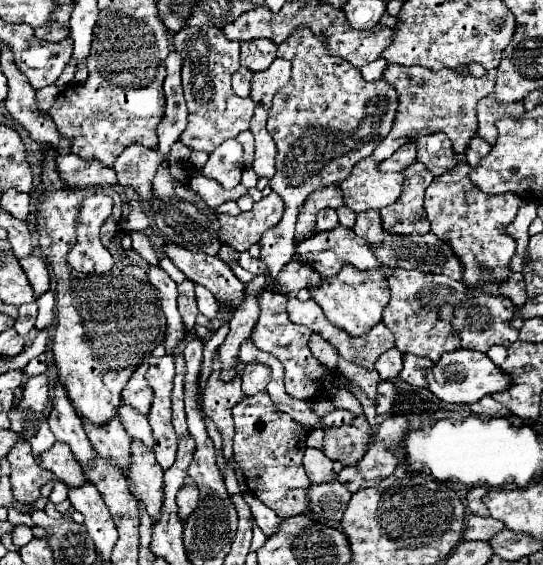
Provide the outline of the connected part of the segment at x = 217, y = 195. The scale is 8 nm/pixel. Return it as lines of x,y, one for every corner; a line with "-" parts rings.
193,168
191,172
193,172
193,192
197,192
209,208
217,208
227,200
239,200
241,196
247,194
247,188
243,184
239,184
233,190
223,190
215,180
209,180
209,178
201,176
199,170

